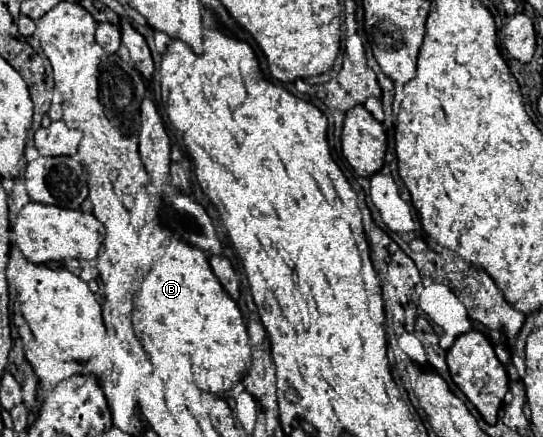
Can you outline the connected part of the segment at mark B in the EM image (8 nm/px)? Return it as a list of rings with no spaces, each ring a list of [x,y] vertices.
[[[173,238],[171,246],[161,256],[159,264],[147,274],[141,284],[141,312],[153,342],[167,352],[185,352],[193,362],[193,376],[201,390],[223,394],[235,384],[241,384],[253,364],[253,342],[249,330],[235,300],[225,292],[219,278],[213,274],[207,254],[197,248],[185,246],[179,238]]]

